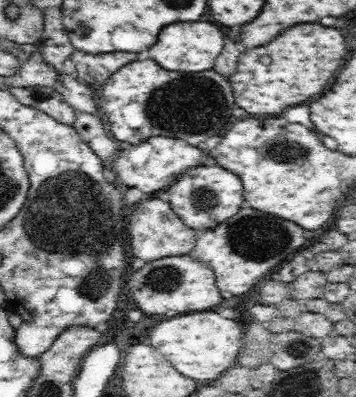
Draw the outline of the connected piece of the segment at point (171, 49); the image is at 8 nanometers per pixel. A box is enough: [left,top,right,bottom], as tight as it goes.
[150,21,224,71]

